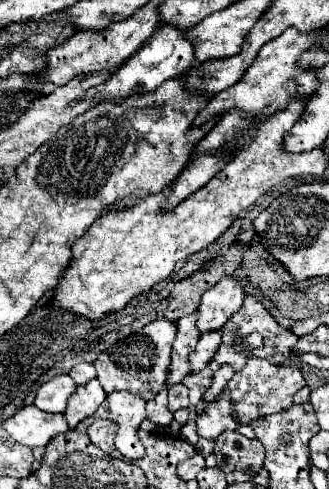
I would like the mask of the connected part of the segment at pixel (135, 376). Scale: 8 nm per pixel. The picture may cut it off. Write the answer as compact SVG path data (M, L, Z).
M159 319L159 321L153 321L147 327L143 327L143 331L133 333L121 341L117 341L109 349L105 349L95 361L97 379L103 387L103 391L113 393L113 391L125 389L135 395L141 395L143 399L153 399L153 395L157 395L157 391L165 389L173 337L175 337L175 323L171 323L167 319Z

